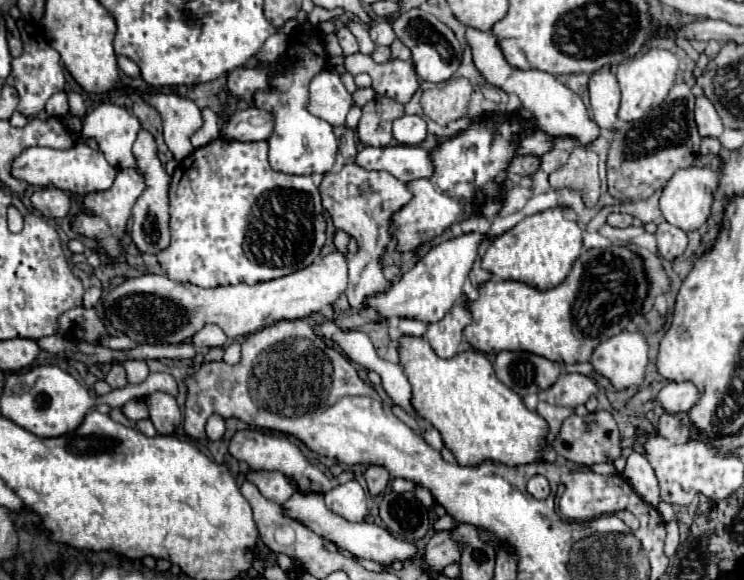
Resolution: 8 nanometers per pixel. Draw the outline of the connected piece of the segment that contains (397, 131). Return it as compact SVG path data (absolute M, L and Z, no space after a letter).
M403 115L393 121L393 137L401 145L419 145L427 135L427 125L419 115Z

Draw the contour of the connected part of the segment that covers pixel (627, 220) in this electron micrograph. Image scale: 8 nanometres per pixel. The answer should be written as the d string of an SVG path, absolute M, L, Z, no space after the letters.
M611 213L607 217L607 223L613 227L629 227L633 223L633 217L627 213Z

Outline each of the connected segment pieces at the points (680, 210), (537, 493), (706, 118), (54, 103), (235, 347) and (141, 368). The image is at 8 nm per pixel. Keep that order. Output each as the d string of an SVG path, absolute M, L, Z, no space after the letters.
M705 167L679 169L669 179L669 183L665 185L665 189L661 193L661 199L659 199L661 213L671 225L683 229L685 233L687 231L697 231L705 225L705 221L709 217L709 207L711 207L711 199L713 199L715 189L717 189L717 173L715 171L705 169Z
M535 475L527 481L527 491L535 497L535 499L545 499L549 495L549 483L543 475Z
M697 97L695 101L695 123L701 137L719 137L723 133L723 123L707 97Z
M61 91L61 93L55 93L47 105L45 105L45 111L49 117L57 117L57 119L63 119L67 113L69 113L69 105L67 105L67 95Z
M233 343L225 349L225 355L223 355L223 361L229 363L229 365L237 365L241 359L241 345L239 343Z
M123 361L121 363L127 371L127 381L129 383L143 383L149 375L149 367L147 361Z

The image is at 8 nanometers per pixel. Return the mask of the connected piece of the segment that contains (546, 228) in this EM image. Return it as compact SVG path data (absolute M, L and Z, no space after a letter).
M547 209L543 213L525 217L513 229L505 231L487 247L481 267L493 273L499 279L521 281L539 291L547 291L557 287L573 267L573 261L581 253L581 227L577 221L567 221L563 217L563 209Z

